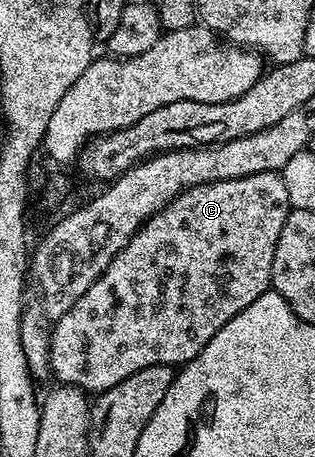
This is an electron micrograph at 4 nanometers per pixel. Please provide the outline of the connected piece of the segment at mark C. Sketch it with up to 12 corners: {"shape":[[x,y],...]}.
{"shape":[[279,173],[194,185],[58,318],[88,394],[182,367],[271,289]]}

